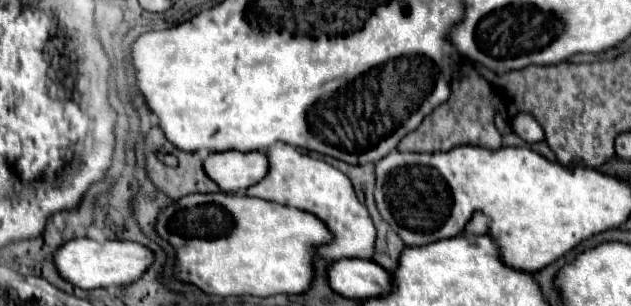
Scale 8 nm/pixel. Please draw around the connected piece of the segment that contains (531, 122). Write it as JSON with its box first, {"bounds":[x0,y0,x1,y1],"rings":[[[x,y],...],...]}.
{"bounds":[511,114,545,144],"rings":[[[517,114],[515,120],[511,122],[511,126],[513,126],[513,132],[515,132],[519,138],[523,138],[525,142],[529,142],[529,144],[541,142],[541,140],[545,138],[543,128],[541,128],[541,126],[537,124],[537,120],[531,118],[529,114]]]}

